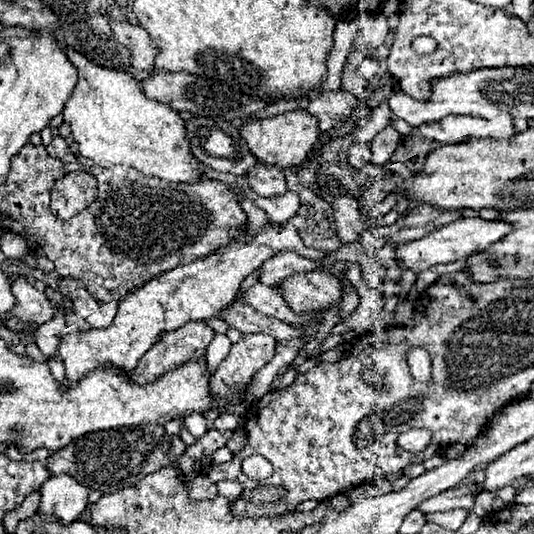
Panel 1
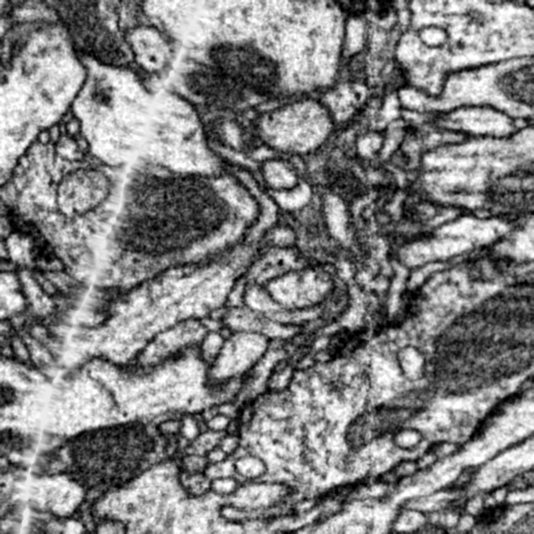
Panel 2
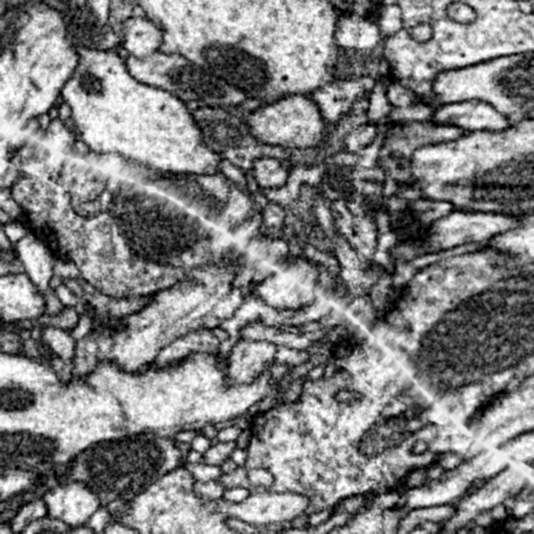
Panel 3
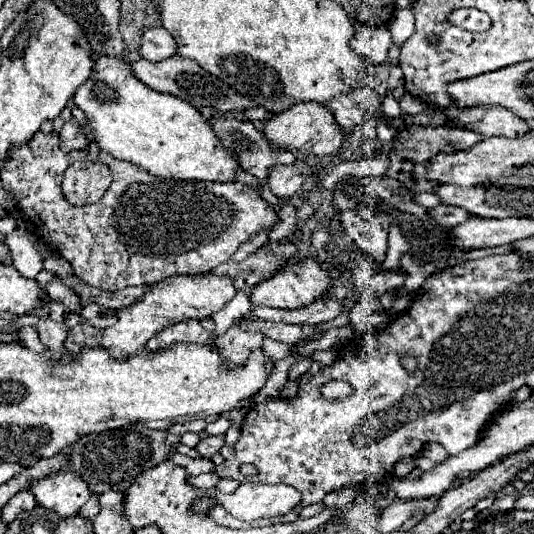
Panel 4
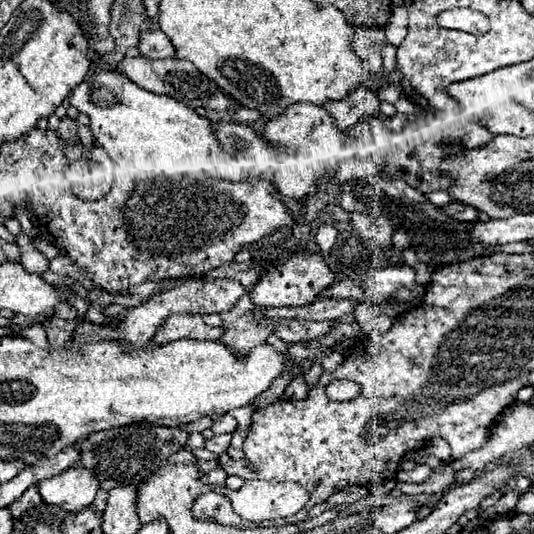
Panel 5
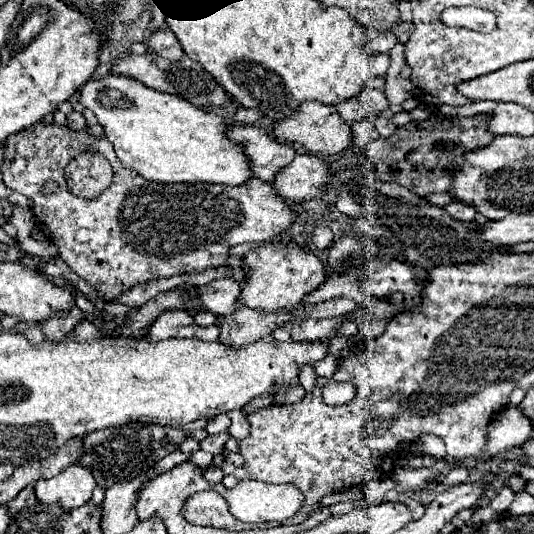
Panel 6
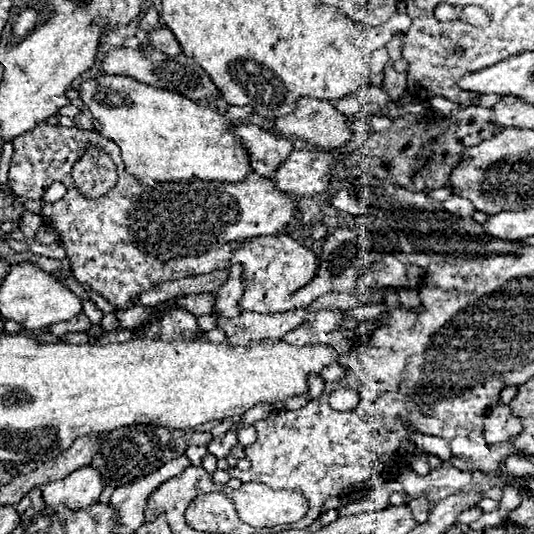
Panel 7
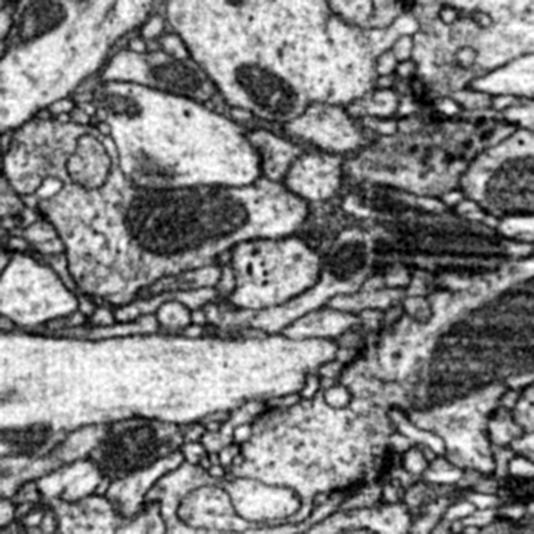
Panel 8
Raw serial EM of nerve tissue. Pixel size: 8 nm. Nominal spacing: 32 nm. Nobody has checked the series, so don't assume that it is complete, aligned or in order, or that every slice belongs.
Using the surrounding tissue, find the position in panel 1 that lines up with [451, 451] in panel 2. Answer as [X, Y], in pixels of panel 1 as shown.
[458, 451]

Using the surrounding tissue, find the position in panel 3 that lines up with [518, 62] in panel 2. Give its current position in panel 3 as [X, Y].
[506, 59]

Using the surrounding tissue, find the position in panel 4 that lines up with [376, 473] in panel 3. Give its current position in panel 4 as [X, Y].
[365, 466]

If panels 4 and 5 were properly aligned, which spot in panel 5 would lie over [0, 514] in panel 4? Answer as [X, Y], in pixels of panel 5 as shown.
[6, 513]

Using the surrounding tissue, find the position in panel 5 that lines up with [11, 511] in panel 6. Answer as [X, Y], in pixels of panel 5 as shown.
[17, 510]

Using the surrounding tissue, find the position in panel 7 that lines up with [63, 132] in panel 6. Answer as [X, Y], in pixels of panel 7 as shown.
[69, 136]

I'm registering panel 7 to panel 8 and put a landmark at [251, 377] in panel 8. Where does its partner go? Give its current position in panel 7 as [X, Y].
[257, 381]

